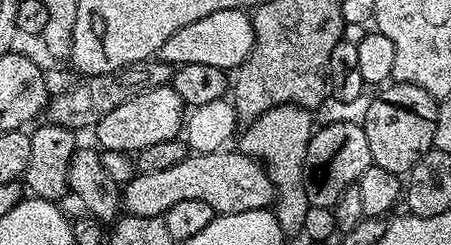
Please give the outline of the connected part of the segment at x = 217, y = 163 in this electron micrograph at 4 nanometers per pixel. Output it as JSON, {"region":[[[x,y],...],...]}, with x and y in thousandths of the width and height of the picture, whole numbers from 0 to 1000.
{"region":[[[490,612],[470,624],[443,624],[428,616],[404,661],[388,678],[375,678],[370,694],[344,710],[315,710],[304,702],[290,743],[273,755],[271,849],[286,882],[306,890],[333,890],[335,882],[361,882],[377,841],[390,837],[419,808],[437,824],[457,824],[483,873],[528,873],[545,857],[572,857],[574,849],[601,853],[605,845],[612,776],[603,759],[603,735],[594,718],[594,694],[563,637],[548,637],[530,612]]]}

